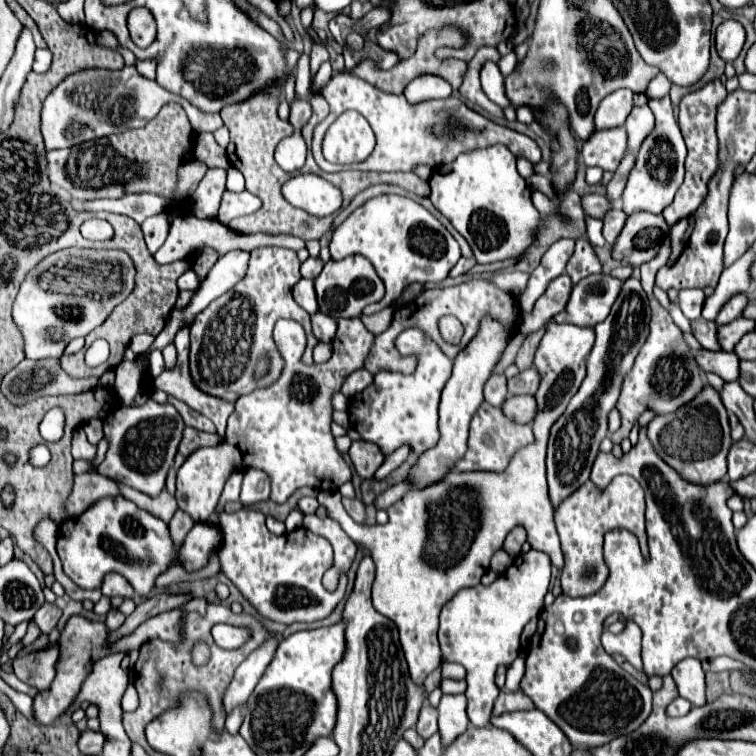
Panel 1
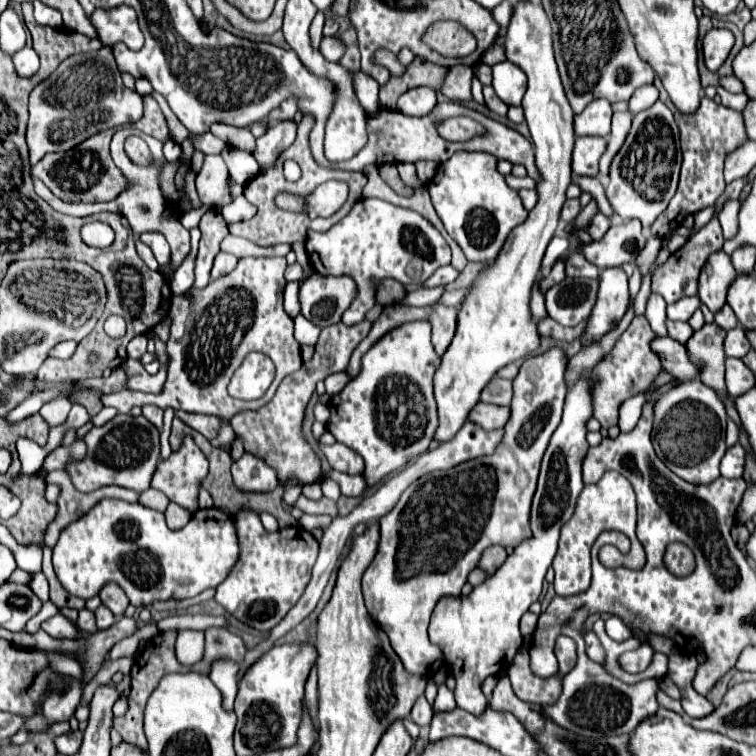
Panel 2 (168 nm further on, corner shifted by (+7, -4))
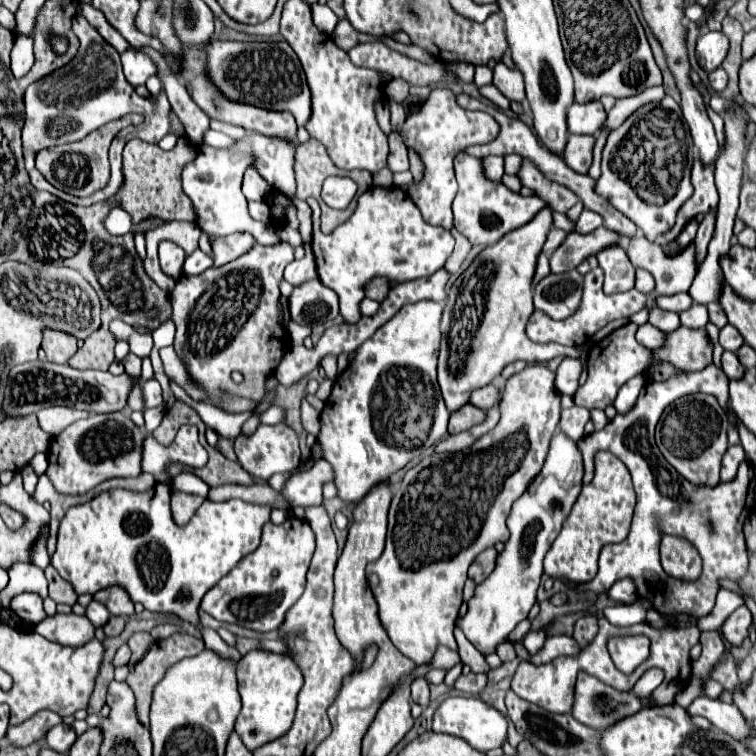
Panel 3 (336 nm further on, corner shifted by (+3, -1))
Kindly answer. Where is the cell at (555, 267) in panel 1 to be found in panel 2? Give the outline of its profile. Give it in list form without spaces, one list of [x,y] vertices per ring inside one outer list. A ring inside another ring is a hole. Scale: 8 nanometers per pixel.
[[[555,235],[555,237],[551,239],[547,251],[545,251],[545,257],[543,257],[541,269],[543,269],[543,271],[549,271],[549,269],[553,267],[553,263],[555,263],[555,261],[567,251],[567,247],[569,247],[567,237],[565,237],[565,235]]]

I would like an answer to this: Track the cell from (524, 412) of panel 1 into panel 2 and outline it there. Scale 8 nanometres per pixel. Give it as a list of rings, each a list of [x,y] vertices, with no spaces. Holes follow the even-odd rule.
[[[477,403],[469,413],[469,421],[481,425],[483,429],[499,429],[509,419],[509,407],[497,407],[489,403]]]

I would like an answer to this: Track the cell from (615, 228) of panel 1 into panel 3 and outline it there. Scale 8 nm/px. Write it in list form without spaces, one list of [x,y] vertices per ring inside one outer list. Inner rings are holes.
[[[583,210],[583,214],[579,216],[579,220],[577,220],[577,224],[575,224],[575,232],[579,232],[579,234],[589,234],[589,232],[597,230],[599,226],[603,226],[601,216],[597,216],[597,212]]]

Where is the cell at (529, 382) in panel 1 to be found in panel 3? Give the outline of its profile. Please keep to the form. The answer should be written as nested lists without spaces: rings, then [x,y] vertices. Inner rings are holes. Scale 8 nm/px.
[[[487,384],[471,394],[471,404],[479,406],[483,410],[489,410],[493,404],[501,402],[501,396],[503,396],[503,392],[495,384]]]

